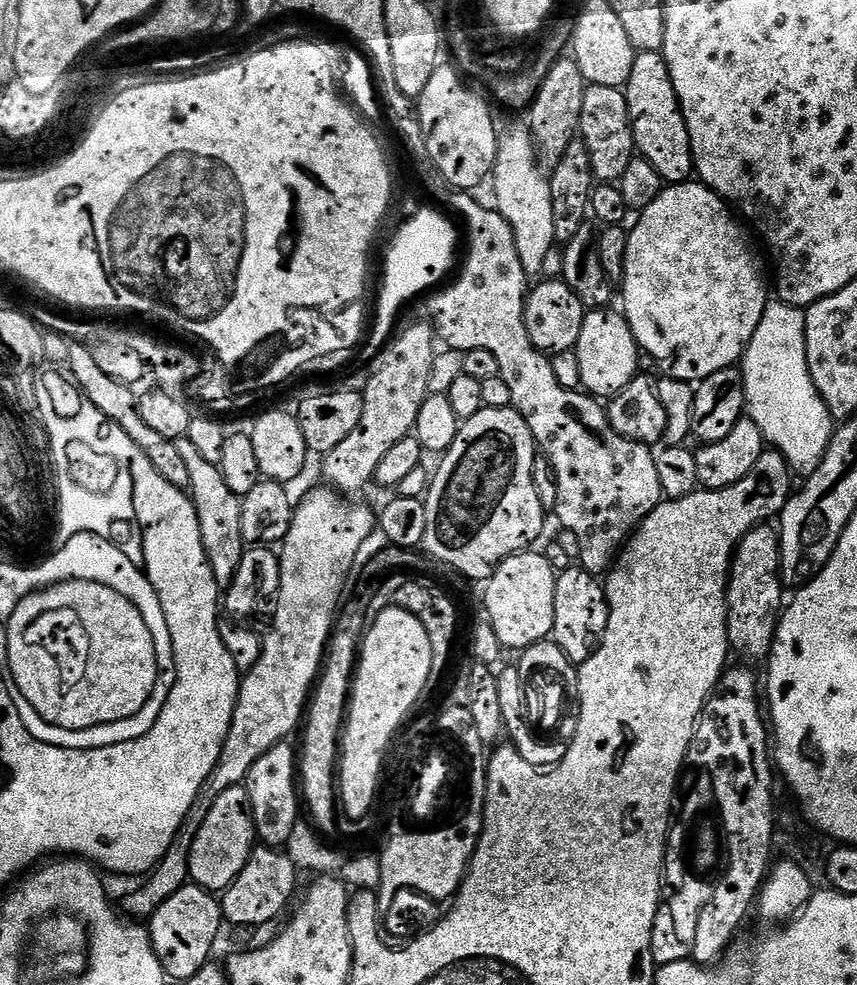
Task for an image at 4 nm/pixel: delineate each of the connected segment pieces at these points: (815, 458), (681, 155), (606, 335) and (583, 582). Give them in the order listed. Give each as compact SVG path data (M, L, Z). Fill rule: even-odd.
M769 299L766 310L762 314L762 322L758 322L758 330L754 330L754 338L746 346L742 357L744 374L744 406L746 414L762 430L765 445L781 452L786 458L788 467L797 477L807 478L822 466L822 458L826 458L826 450L832 441L834 421L826 402L818 394L814 386L814 378L810 378L810 366L806 358L806 318L805 309L796 308L782 299Z
M637 52L634 70L626 85L628 113L632 119L632 137L636 139L636 152L658 170L668 184L685 183L693 175L690 134L686 130L684 115L670 82L670 70L660 52Z
M585 311L582 332L574 349L578 354L578 367L582 370L583 391L593 398L617 396L641 371L642 349L630 330L627 316L610 311Z
M573 566L559 573L554 586L554 626L551 639L577 666L600 649L608 625L608 593L605 585L585 568Z

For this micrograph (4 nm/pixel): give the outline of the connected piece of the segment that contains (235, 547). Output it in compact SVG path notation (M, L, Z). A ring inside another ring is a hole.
M188 435L179 436L174 443L178 446L179 456L186 462L186 471L190 473L187 491L198 514L198 530L202 534L202 546L214 574L214 582L221 590L227 590L238 574L239 564L246 551L242 538L242 498L234 494L230 486L226 486L226 478L222 478L219 464L206 462L206 458L202 458L202 453L195 448L194 442L190 442Z

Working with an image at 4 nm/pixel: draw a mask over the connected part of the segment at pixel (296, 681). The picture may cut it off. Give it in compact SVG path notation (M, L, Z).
M323 487L306 493L304 501L295 505L290 530L278 548L280 590L274 600L276 617L272 620L272 629L262 640L262 656L249 672L243 673L222 754L214 770L210 770L210 778L206 778L198 789L186 818L182 818L182 826L178 826L170 850L147 873L145 884L134 889L124 900L123 915L133 921L147 921L166 898L178 894L178 890L189 883L190 850L194 850L194 838L198 838L198 830L202 830L214 802L218 802L226 790L241 787L254 762L258 762L258 758L265 756L275 744L285 743L296 723L298 728L305 715L342 604L340 591L348 580L348 571L356 555L378 528L375 511L371 512L364 504L351 504L348 501L351 499L331 487Z

